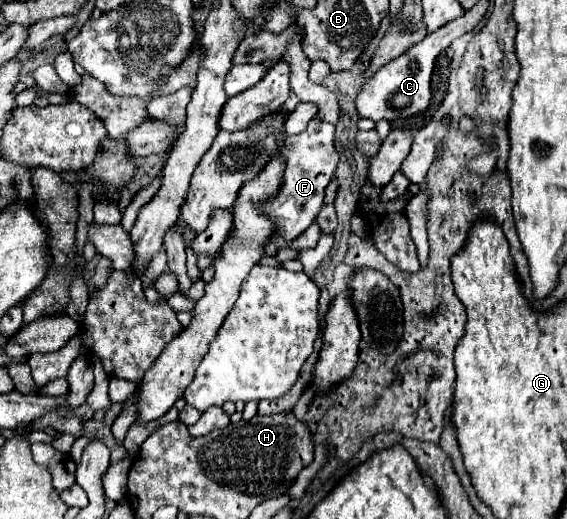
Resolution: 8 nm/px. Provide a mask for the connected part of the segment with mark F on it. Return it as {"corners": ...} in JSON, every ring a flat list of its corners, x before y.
{"corners":[[319,117,311,119,303,133,285,139,281,145,281,157,285,161,283,183,275,197,267,197,265,201,257,203,257,209,273,221,273,231,267,241,279,233,285,241,291,243,315,221,325,199,325,187,333,179,335,167,339,163,339,153,335,151,335,125]]}

